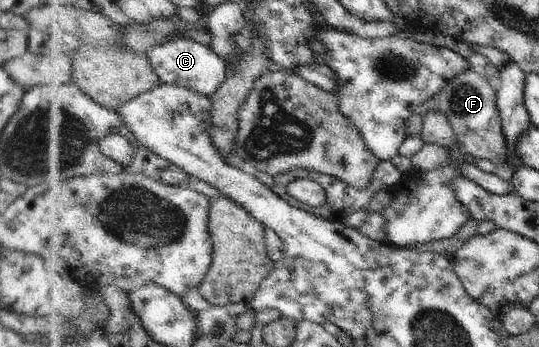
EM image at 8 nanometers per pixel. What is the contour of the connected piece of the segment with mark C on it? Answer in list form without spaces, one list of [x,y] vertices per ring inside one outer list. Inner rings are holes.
[[[183,35],[175,37],[167,44],[153,48],[150,58],[157,69],[157,74],[160,74],[162,84],[180,85],[205,96],[212,97],[217,94],[229,76],[227,62],[217,56],[213,47],[205,46]]]

